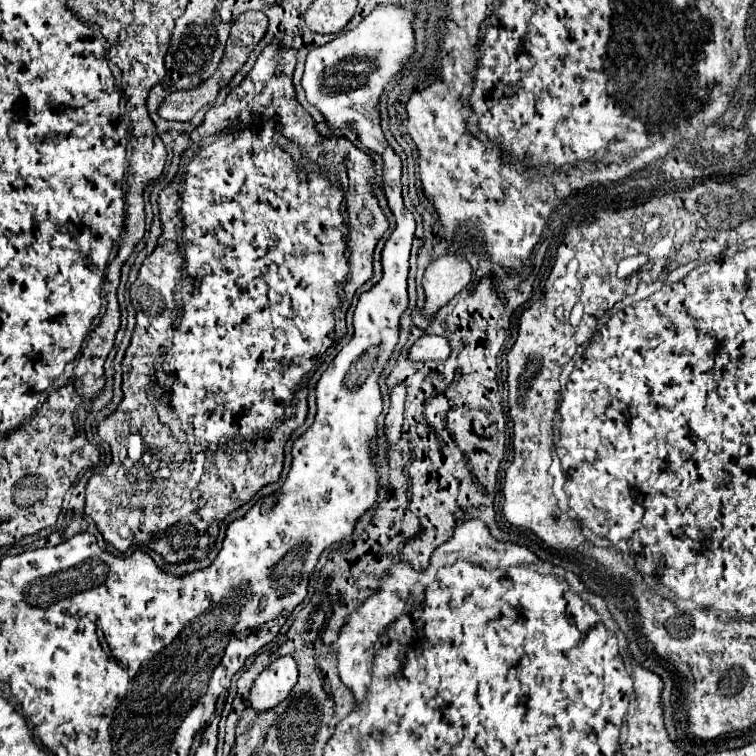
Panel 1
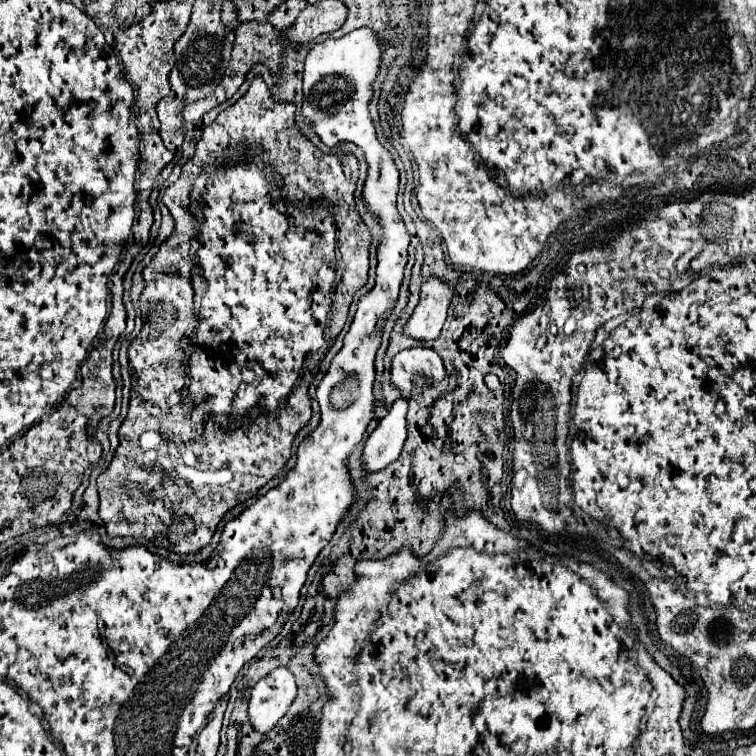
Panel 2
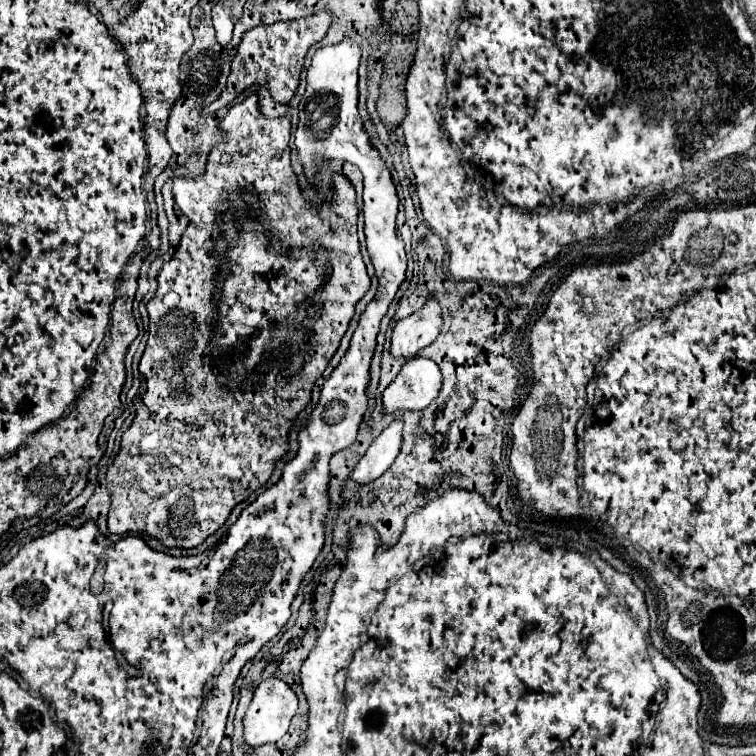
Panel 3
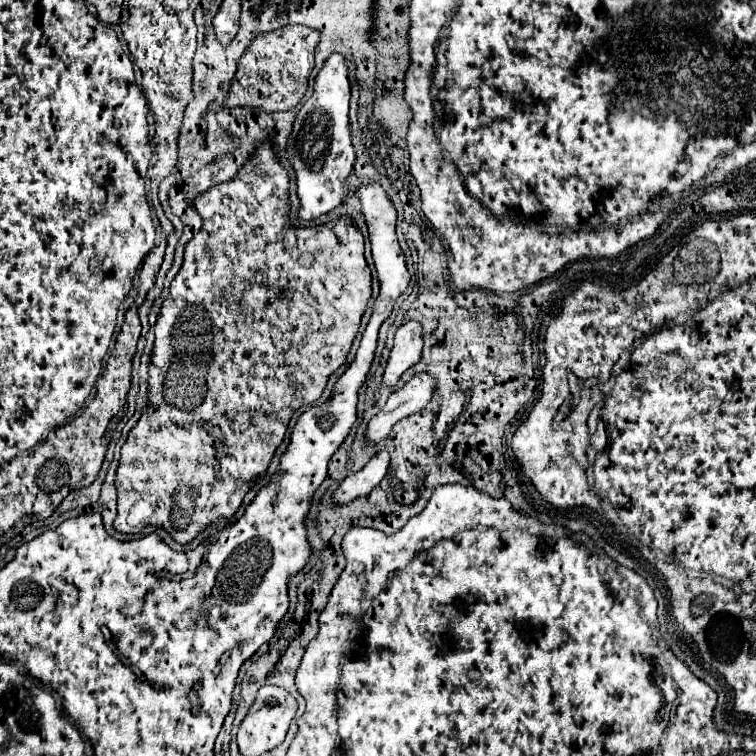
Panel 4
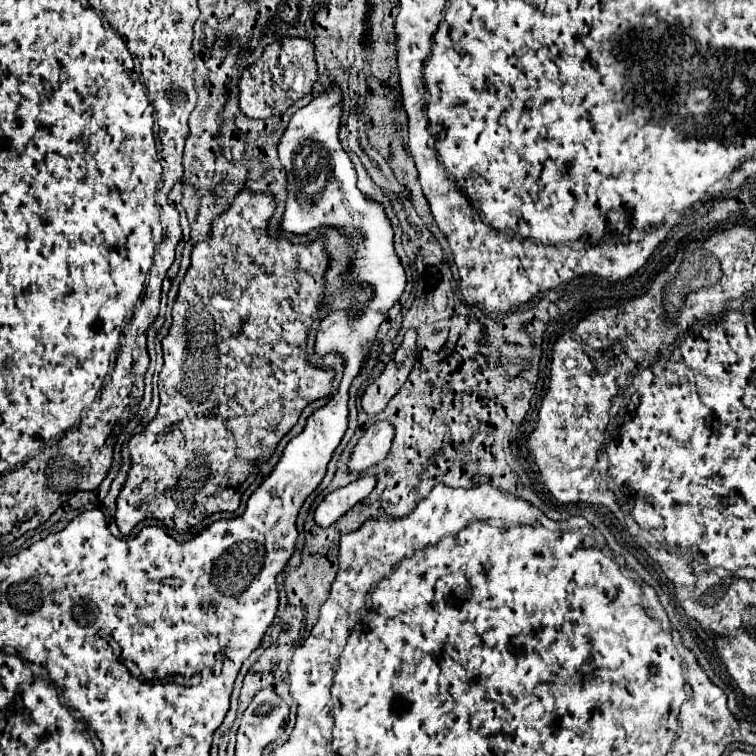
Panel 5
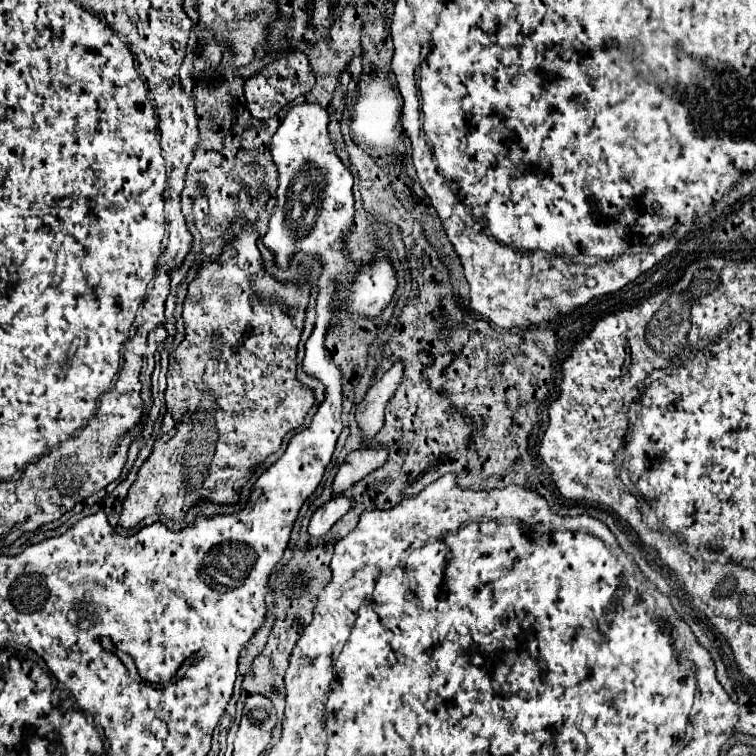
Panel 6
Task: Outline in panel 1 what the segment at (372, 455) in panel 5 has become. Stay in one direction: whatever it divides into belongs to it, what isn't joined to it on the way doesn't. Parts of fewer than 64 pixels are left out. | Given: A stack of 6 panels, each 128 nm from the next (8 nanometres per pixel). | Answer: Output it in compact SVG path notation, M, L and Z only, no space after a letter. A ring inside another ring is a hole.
M424 334L412 348L408 358L414 362L420 360L446 360L450 356L450 340L444 336Z

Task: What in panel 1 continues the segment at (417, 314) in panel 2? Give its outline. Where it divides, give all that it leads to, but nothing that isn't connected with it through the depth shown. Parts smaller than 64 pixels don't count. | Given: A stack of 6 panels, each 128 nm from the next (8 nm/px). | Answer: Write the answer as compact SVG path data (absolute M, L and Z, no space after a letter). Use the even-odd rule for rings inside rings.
M442 254L432 260L424 272L422 284L426 292L424 316L434 316L448 300L452 300L472 278L472 268L466 256Z

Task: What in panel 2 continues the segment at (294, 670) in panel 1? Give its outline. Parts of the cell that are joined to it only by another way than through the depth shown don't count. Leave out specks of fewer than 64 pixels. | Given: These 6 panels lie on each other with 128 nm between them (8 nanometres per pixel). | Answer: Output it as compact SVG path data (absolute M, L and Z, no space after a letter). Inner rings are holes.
M276 668L264 676L250 696L250 722L260 734L270 732L278 720L288 712L296 698L296 678L288 668Z

